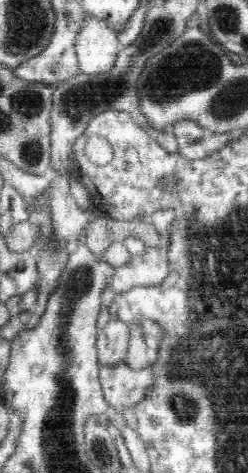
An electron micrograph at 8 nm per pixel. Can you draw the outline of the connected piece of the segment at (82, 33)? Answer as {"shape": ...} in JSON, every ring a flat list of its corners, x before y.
{"shape":[[89,16,83,22,74,44,81,73,100,75,115,64,121,49,117,33,99,18]]}

